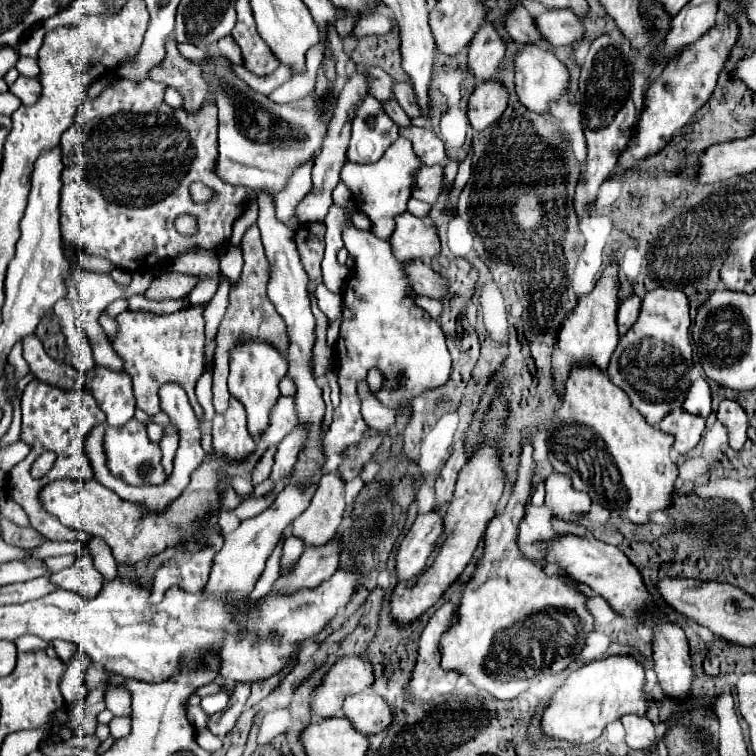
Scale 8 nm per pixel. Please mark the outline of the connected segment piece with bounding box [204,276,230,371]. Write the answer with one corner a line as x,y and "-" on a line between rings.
224,276
223,281
220,282
215,295
208,303
204,311
205,371
211,367
211,361
213,361
213,351
215,351
215,333
217,333
217,329
229,305
229,287
230,284
228,279

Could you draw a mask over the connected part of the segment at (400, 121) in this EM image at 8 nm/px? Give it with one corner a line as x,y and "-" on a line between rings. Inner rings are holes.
395,99
383,103
383,109
385,109
385,113
387,113
399,127
409,127
409,125
411,125
411,119
407,117
407,113
399,107
399,103
397,103

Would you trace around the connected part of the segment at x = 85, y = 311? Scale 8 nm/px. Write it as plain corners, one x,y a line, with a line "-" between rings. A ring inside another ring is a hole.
83,271
79,275
75,275
75,281
71,281
71,289
67,293
67,299
71,299
75,305
79,305
79,317
77,317
77,327
83,331
83,335
87,337
91,349
93,349
93,357
97,365
109,367
109,369
123,369
123,363
119,361
119,357
115,357
115,351
109,345
109,339
105,335
105,331
101,329
97,317
101,315
103,309
107,309
109,303
113,303
115,299
129,299
133,295
143,295
147,285
151,283
153,275
151,273
133,273
133,281
129,285
119,285
111,279
111,275
99,275
99,273
91,273
91,271

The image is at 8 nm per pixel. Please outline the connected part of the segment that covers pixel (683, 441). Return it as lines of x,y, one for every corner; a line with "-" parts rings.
673,409
663,417
659,423
659,429
663,433
675,435
673,449
681,455
689,453
701,439
701,433
705,429
705,419
693,413
687,413
685,409

